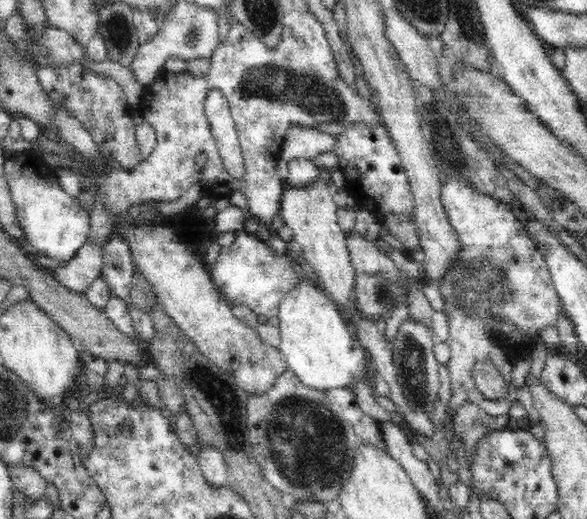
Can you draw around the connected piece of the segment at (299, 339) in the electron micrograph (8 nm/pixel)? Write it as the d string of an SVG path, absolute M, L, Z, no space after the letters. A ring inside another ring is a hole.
M304 282L299 290L291 292L282 300L280 306L280 345L278 349L285 359L286 368L307 388L331 390L334 388L354 389L359 382L367 380L367 360L364 346L355 338L343 312L337 303L325 293L320 285Z

